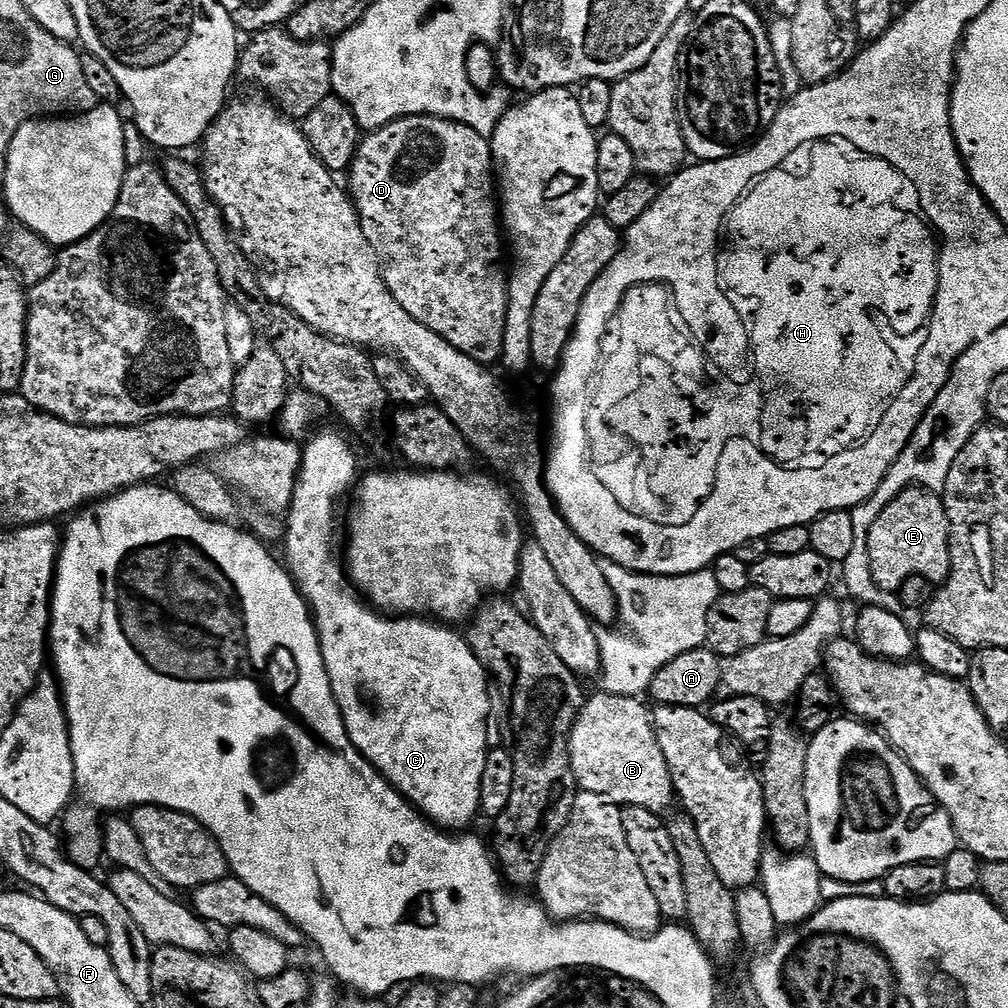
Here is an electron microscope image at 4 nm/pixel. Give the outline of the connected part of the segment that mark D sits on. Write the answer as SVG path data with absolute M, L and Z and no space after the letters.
M403 116L401 120L395 120L386 126L369 131L361 139L360 146L356 149L356 159L353 160L350 169L351 176L350 195L356 205L356 213L360 216L360 225L366 238L370 238L370 246L374 246L376 257L380 259L380 273L384 275L386 286L390 294L394 294L402 310L406 310L406 314L422 322L422 326L434 330L434 334L446 338L446 342L462 350L462 354L474 358L479 364L495 365L500 359L504 345L509 273L506 271L506 244L500 241L502 220L498 215L498 188L494 183L491 143L470 126L453 120L443 120L440 116Z

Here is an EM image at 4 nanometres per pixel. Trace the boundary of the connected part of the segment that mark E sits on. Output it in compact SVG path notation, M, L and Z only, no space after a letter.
M913 486L908 488L870 526L868 535L868 565L874 574L874 582L884 592L899 593L902 582L911 576L921 576L931 580L933 584L940 586L948 579L952 569L952 559L950 558L950 538L948 537L948 515L944 509L943 499L937 493L930 492L926 488Z

